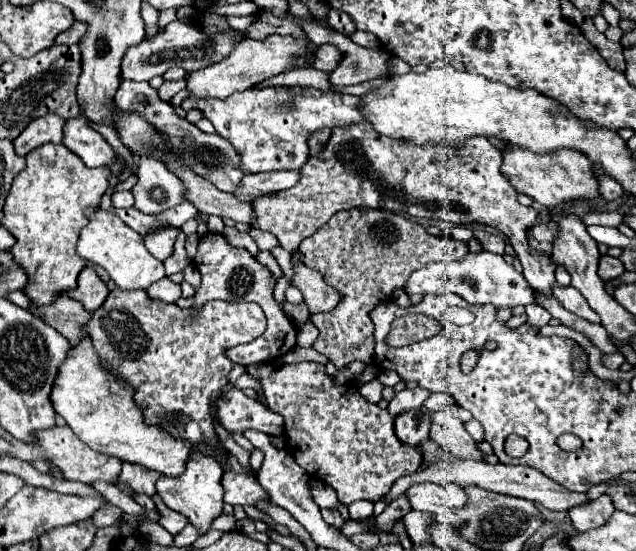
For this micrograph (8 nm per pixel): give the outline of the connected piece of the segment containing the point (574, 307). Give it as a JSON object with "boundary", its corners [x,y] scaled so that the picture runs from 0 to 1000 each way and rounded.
{"boundary":[[[871,512],[871,537],[881,544],[881,552],[896,563],[899,570],[925,581],[925,584],[943,584],[940,570],[921,552],[918,537],[903,523],[903,519],[881,519],[877,512]]]}

